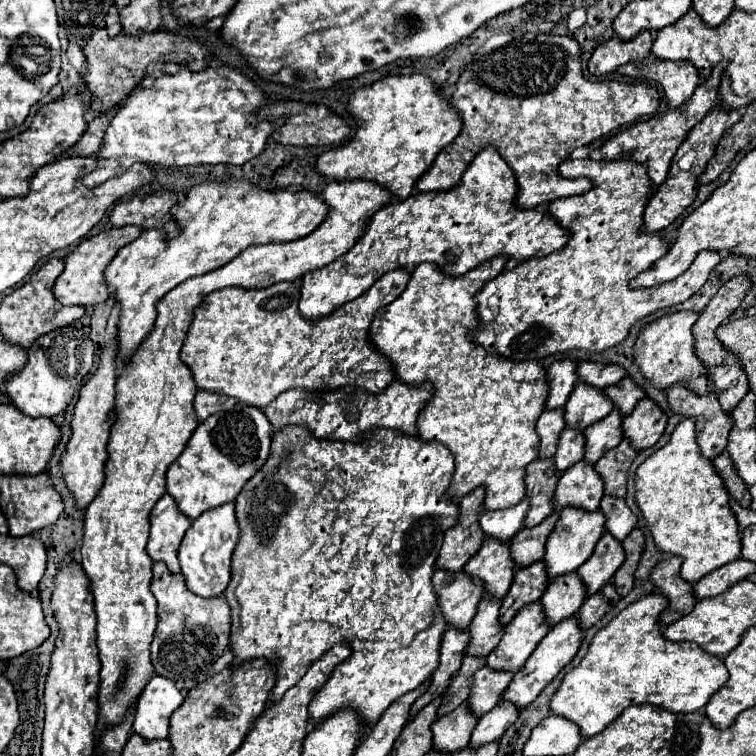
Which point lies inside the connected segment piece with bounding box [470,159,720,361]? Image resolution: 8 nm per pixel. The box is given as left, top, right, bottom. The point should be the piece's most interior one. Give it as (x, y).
(578, 298)

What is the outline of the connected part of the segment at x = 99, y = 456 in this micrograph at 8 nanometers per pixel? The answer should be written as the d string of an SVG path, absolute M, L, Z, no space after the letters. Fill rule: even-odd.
M112 341L102 349L100 355L100 365L96 373L86 381L86 385L80 389L78 403L74 405L74 417L72 417L72 437L66 445L66 451L60 461L60 469L64 475L64 481L68 489L76 497L76 505L80 509L86 509L90 501L96 497L104 483L104 463L108 459L108 437L110 437L110 427L116 421L116 407L114 407L114 397L116 397L116 361L118 361L118 343Z

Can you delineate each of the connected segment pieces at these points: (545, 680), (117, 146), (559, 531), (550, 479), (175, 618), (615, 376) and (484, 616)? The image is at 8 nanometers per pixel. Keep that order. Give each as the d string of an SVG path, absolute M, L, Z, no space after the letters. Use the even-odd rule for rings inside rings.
M574 615L568 617L568 619L564 619L564 621L560 621L560 623L556 623L548 631L548 635L538 643L538 647L534 649L534 653L528 657L526 665L514 675L512 683L508 685L506 693L502 695L502 701L504 699L506 701L512 701L518 707L526 707L528 703L532 703L540 695L540 691L574 659L574 655L578 653L578 649L582 645L582 639L584 639L582 637L582 629L580 629L578 619Z
M152 63L146 69L146 77L132 89L126 101L118 107L112 117L106 135L102 139L100 151L96 153L98 167L82 177L86 187L98 187L106 179L122 173L132 163L164 165L164 167L188 167L188 165L218 165L232 163L244 165L246 161L258 157L264 151L266 139L278 129L278 125L264 125L256 119L258 107L262 107L266 95L262 89L250 81L242 71L228 69L224 65L192 73L184 65L176 63Z
M578 507L562 509L560 521L556 523L556 527L554 527L554 531L546 543L544 563L546 563L546 571L548 571L550 579L564 575L564 573L570 573L570 571L576 571L592 555L598 539L602 537L602 533L606 529L604 525L606 525L606 517L600 509L598 511L584 511Z
M536 459L526 467L526 497L532 505L524 519L524 527L536 527L554 511L552 501L560 475L554 459Z
M154 563L154 577L152 577L152 593L158 601L158 625L152 641L152 665L158 675L164 675L172 681L180 679L196 679L200 673L210 673L212 665L218 657L222 657L224 649L228 647L230 639L230 607L224 597L210 597L202 599L188 591L182 573L170 573L166 563Z
M582 361L578 365L578 375L580 375L580 381L590 383L590 385L594 385L598 389L604 389L608 385L618 383L626 375L626 369L620 367L620 365L606 365L606 363Z
M488 595L482 597L478 605L478 613L474 615L468 631L472 635L472 641L466 649L468 655L486 657L502 639L504 625L498 621L500 611L500 599L490 599Z

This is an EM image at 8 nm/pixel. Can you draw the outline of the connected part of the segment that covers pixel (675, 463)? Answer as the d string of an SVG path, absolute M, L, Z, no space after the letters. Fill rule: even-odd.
M692 417L682 419L670 441L636 471L636 503L652 531L654 543L662 553L684 559L680 575L688 583L696 583L740 557L740 527L728 501L730 495L722 477L712 461L700 455Z

